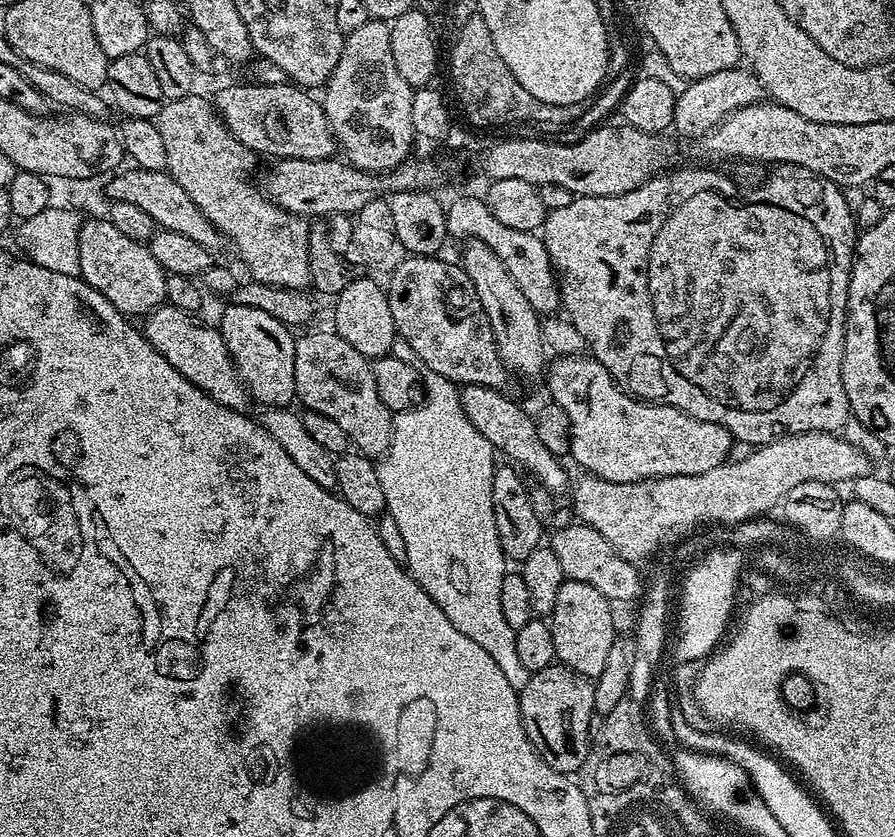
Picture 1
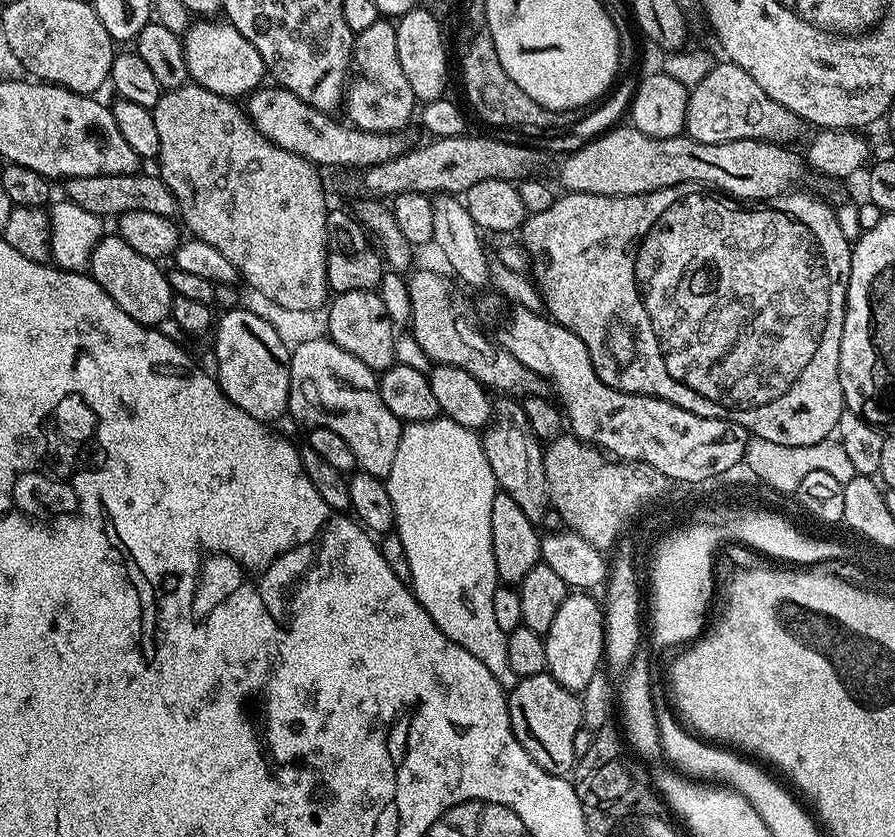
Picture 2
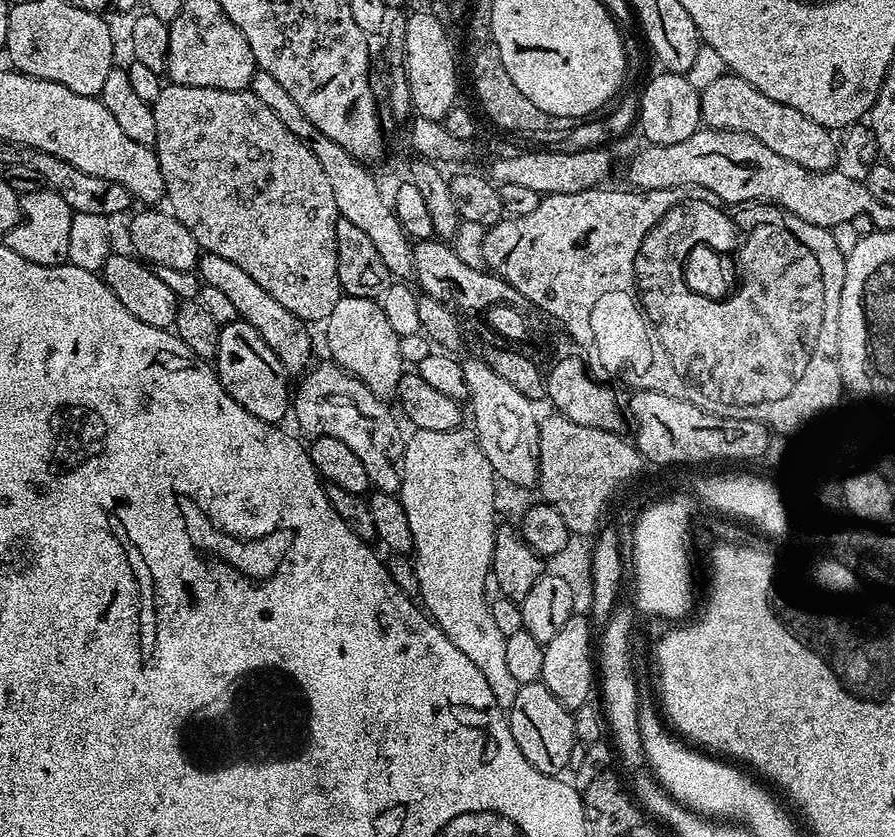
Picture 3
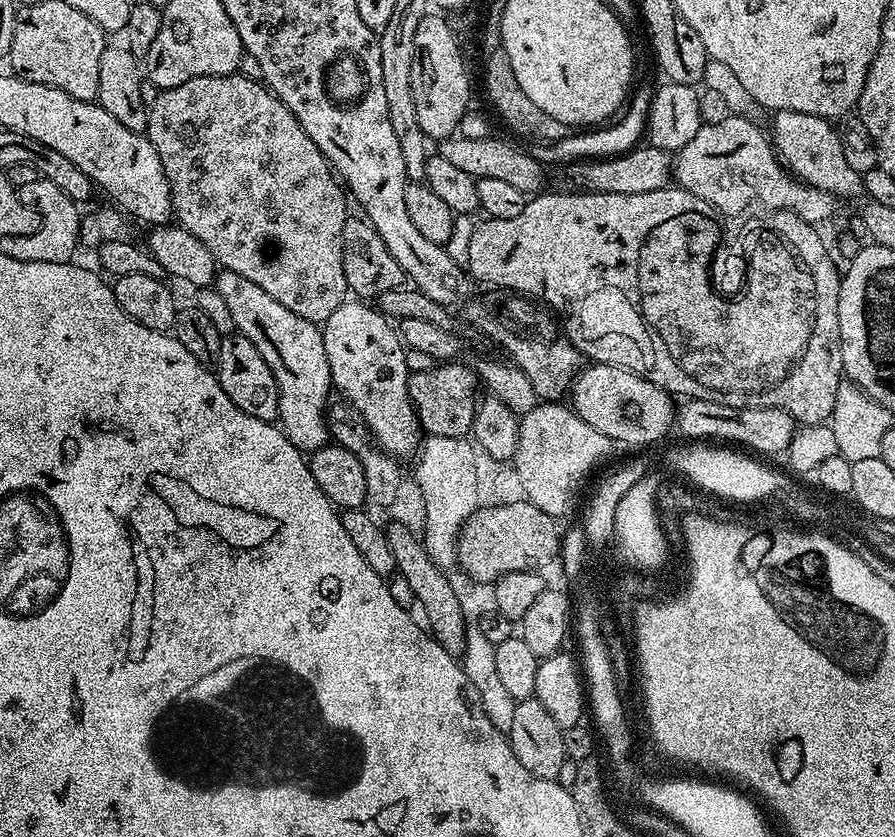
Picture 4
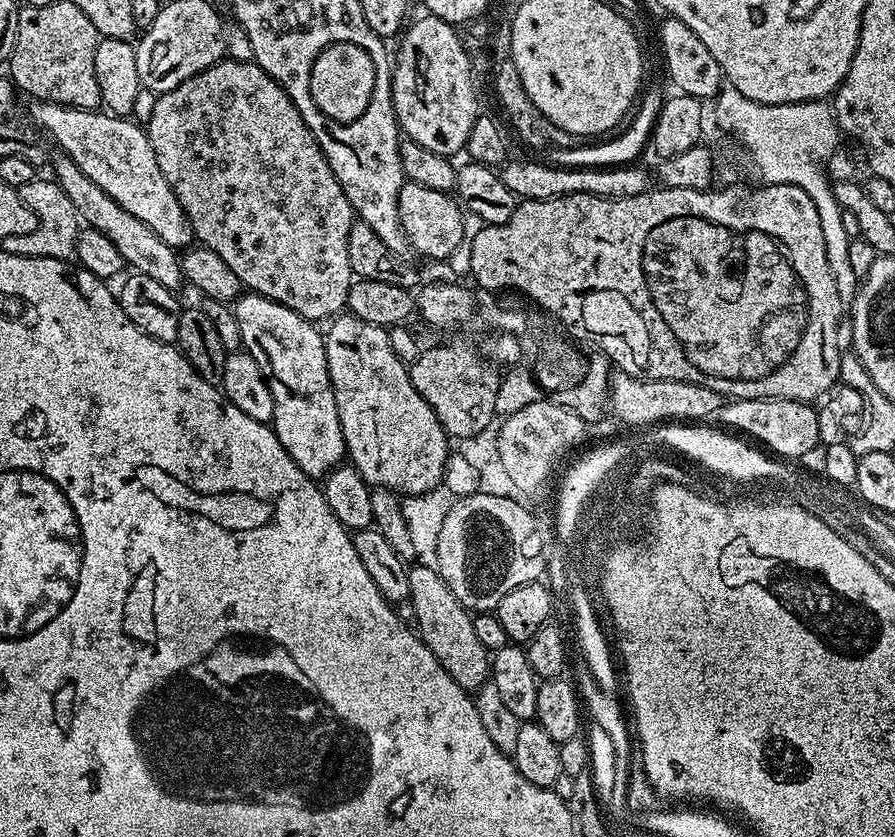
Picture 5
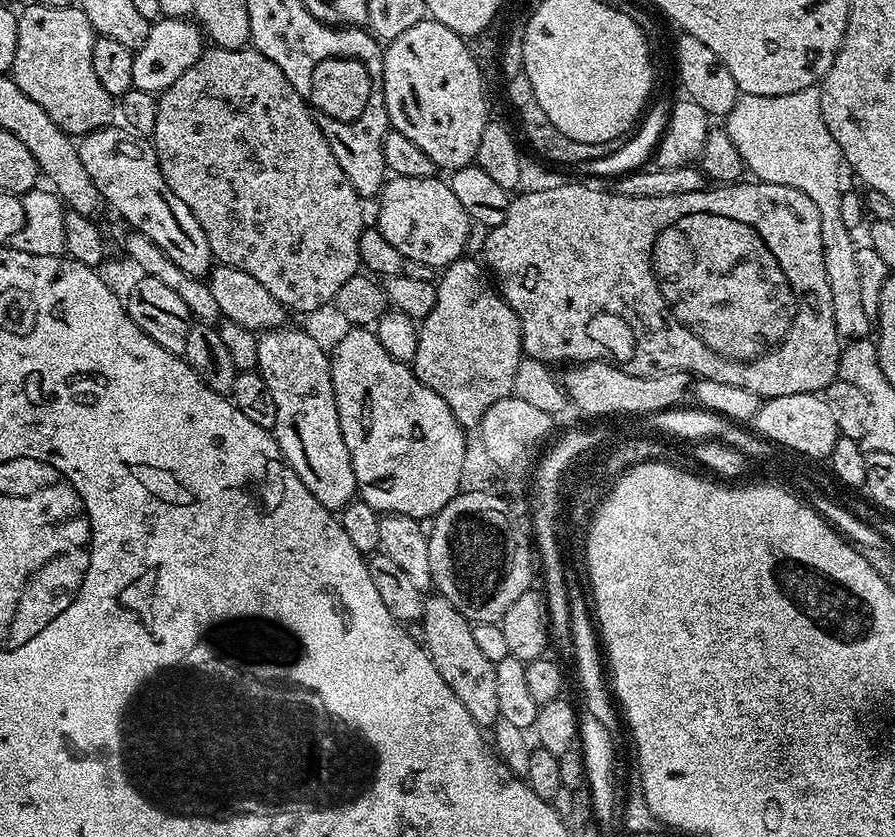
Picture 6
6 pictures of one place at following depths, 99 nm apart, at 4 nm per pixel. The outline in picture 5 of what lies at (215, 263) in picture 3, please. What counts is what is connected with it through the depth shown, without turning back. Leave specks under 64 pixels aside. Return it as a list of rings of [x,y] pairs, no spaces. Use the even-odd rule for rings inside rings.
[[[245,291],[237,296],[231,310],[238,318],[242,330],[242,348],[251,354],[254,362],[258,362],[258,370],[266,378],[270,386],[270,394],[274,398],[274,418],[271,427],[282,446],[294,458],[294,462],[307,476],[323,478],[345,459],[346,449],[342,422],[338,418],[338,406],[334,398],[334,390],[330,382],[330,374],[326,366],[326,350],[324,338],[313,321],[294,314],[286,306],[274,302],[270,298],[260,296],[256,292]]]

